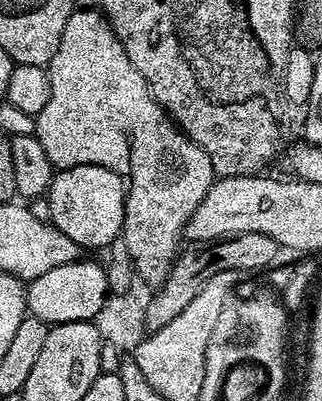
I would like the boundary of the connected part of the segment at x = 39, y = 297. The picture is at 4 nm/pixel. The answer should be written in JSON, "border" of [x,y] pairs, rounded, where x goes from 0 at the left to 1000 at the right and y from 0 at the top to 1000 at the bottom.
{"border":[[[242,648],[220,658],[183,658],[158,678],[99,696],[78,728],[78,761],[99,791],[155,808],[180,803],[273,803],[289,798],[345,731],[339,693],[301,653]]]}

